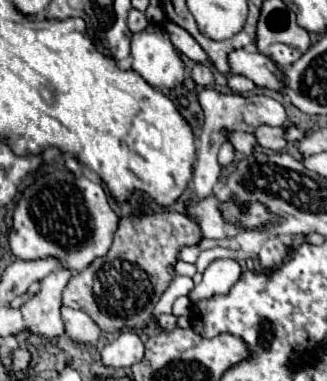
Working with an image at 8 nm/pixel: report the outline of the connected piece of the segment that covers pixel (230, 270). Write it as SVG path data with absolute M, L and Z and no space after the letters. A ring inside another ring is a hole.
M214 260L202 274L202 282L196 284L188 298L192 302L200 302L212 296L224 296L240 278L240 266L236 260Z

